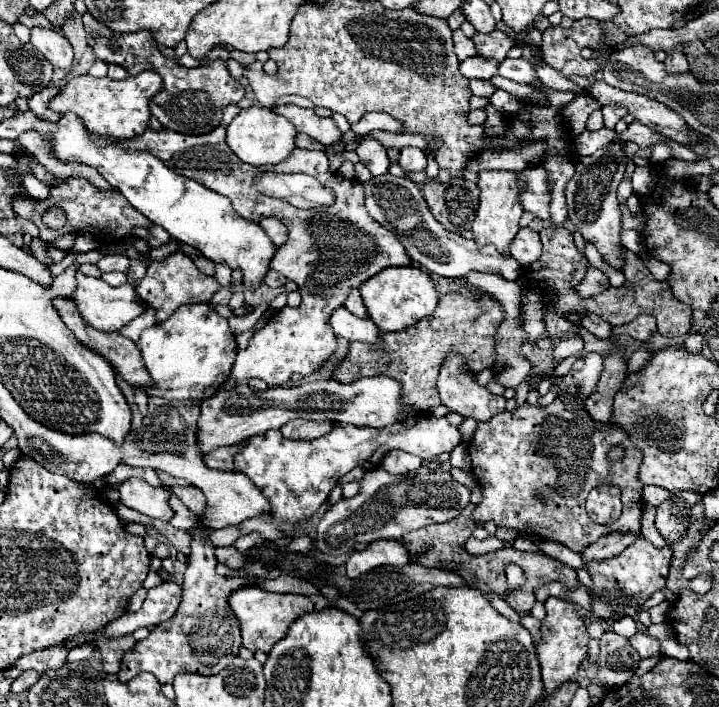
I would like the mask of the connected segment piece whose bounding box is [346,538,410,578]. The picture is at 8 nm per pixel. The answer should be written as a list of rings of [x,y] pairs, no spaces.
[[[390,538],[390,540],[374,540],[368,544],[368,548],[354,552],[348,562],[346,562],[346,572],[350,578],[356,578],[376,566],[384,566],[384,564],[406,564],[410,562],[408,550],[404,546],[402,540]]]

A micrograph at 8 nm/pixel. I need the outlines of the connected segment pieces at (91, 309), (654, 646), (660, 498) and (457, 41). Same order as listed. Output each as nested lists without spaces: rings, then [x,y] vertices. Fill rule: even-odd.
[[[76,272],[76,290],[72,294],[72,300],[78,308],[78,312],[82,314],[82,318],[98,328],[98,330],[120,330],[122,326],[126,326],[130,320],[134,320],[136,316],[140,316],[146,308],[146,304],[138,298],[134,286],[130,282],[122,284],[122,286],[108,286],[106,282],[102,282],[100,278],[92,278],[92,276],[84,276],[82,272]]]
[[[636,620],[636,624],[638,624],[638,632],[630,638],[630,644],[638,650],[638,654],[642,658],[648,658],[648,656],[660,652],[660,640],[654,638],[654,636],[650,636],[648,628],[640,620]]]
[[[644,486],[644,500],[650,506],[660,506],[666,500],[666,488],[660,488],[660,486]]]
[[[454,30],[454,52],[460,60],[464,58],[470,58],[470,56],[476,56],[476,50],[474,50],[474,44],[468,36],[464,36],[462,30]]]

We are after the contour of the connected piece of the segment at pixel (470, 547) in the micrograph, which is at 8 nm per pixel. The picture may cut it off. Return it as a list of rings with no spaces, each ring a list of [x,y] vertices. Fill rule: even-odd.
[[[470,538],[466,542],[466,552],[468,554],[484,554],[484,552],[492,552],[492,550],[498,550],[498,548],[504,548],[506,542],[498,540],[498,538],[486,538],[486,540],[476,540],[476,538]]]

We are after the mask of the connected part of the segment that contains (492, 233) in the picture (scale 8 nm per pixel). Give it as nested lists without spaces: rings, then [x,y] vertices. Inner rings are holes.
[[[480,172],[478,174],[478,188],[480,188],[480,206],[478,214],[472,222],[472,240],[480,246],[492,244],[500,254],[510,254],[510,242],[516,238],[518,220],[522,216],[522,206],[518,202],[518,190],[514,184],[516,172]]]

